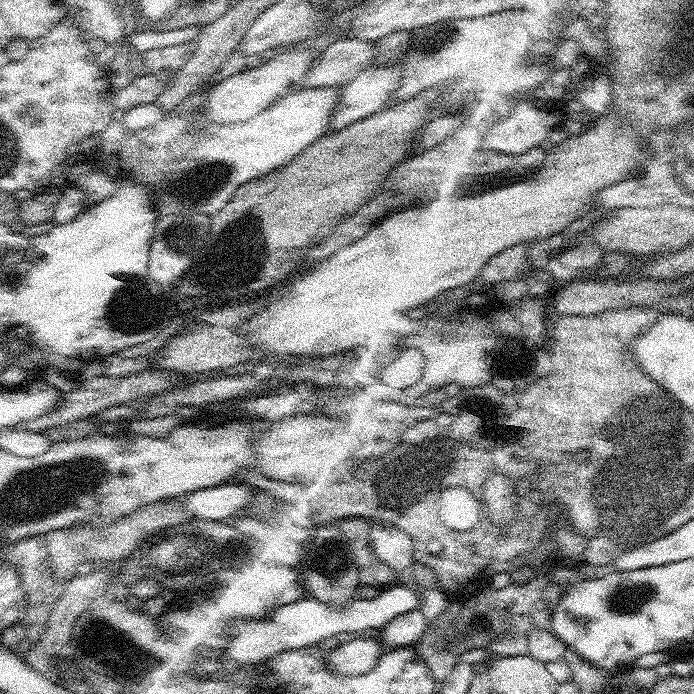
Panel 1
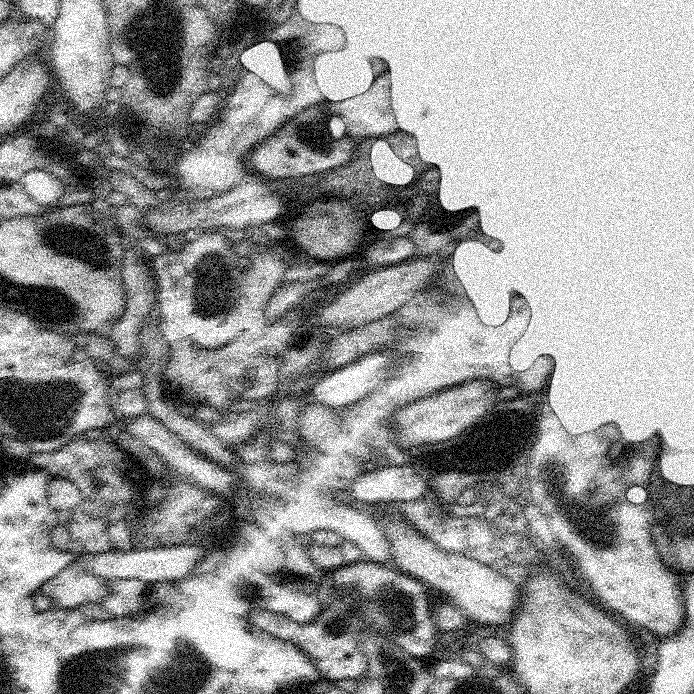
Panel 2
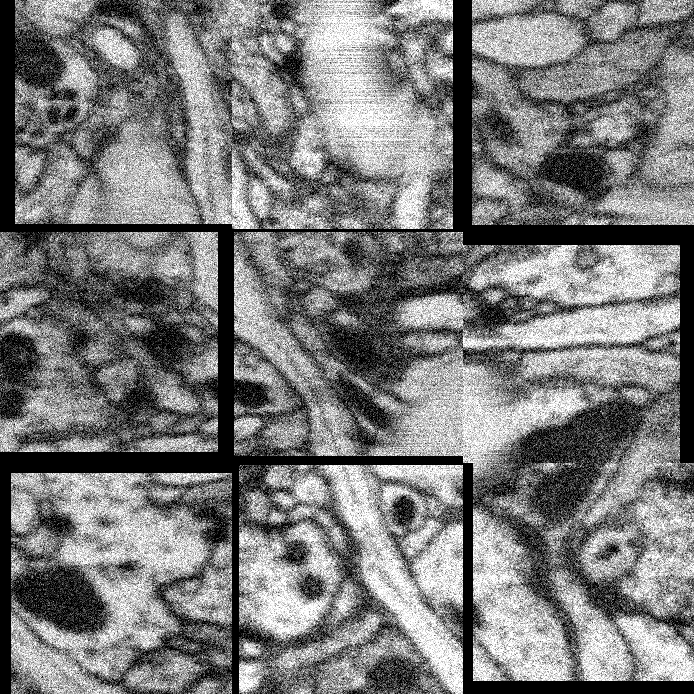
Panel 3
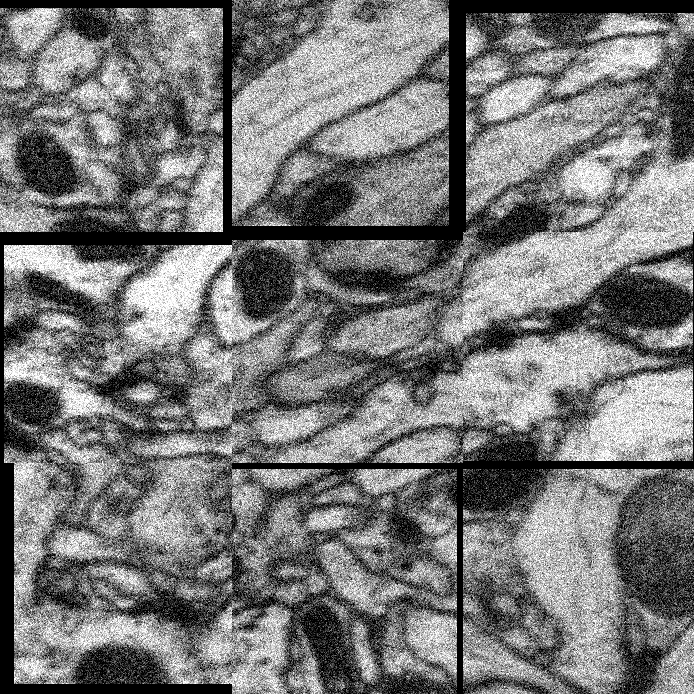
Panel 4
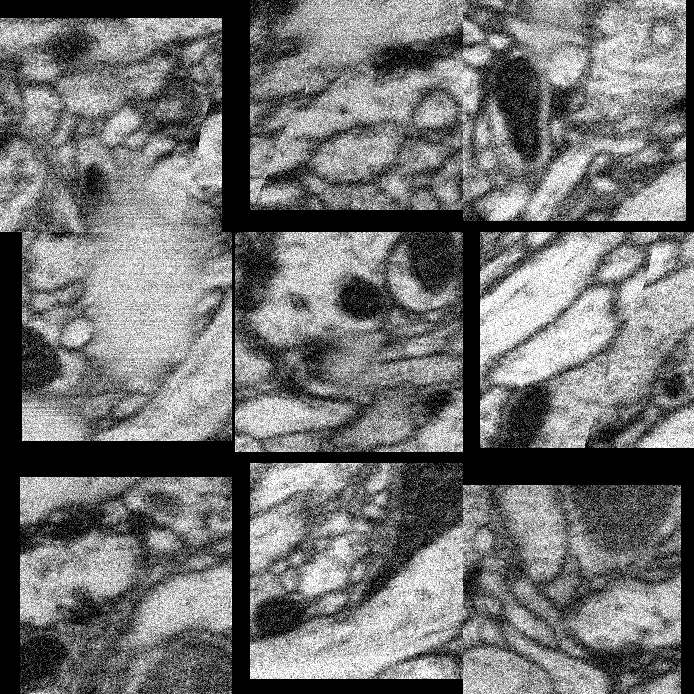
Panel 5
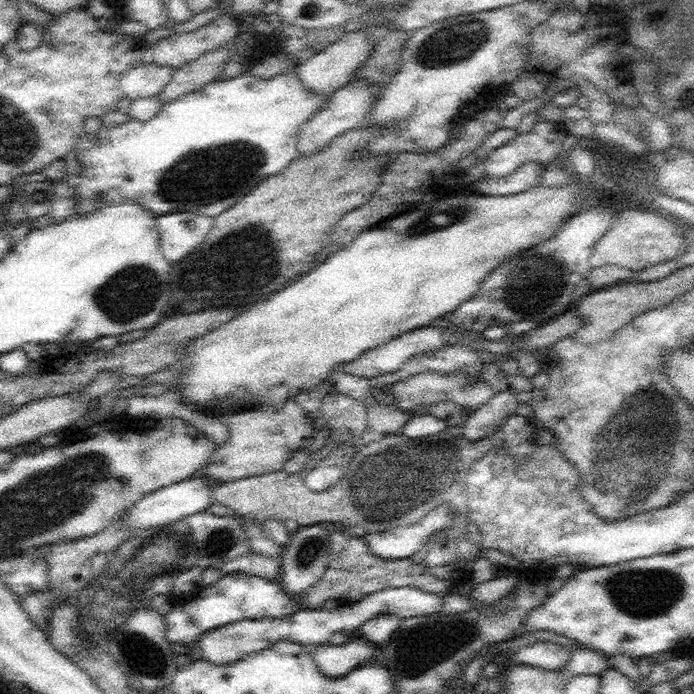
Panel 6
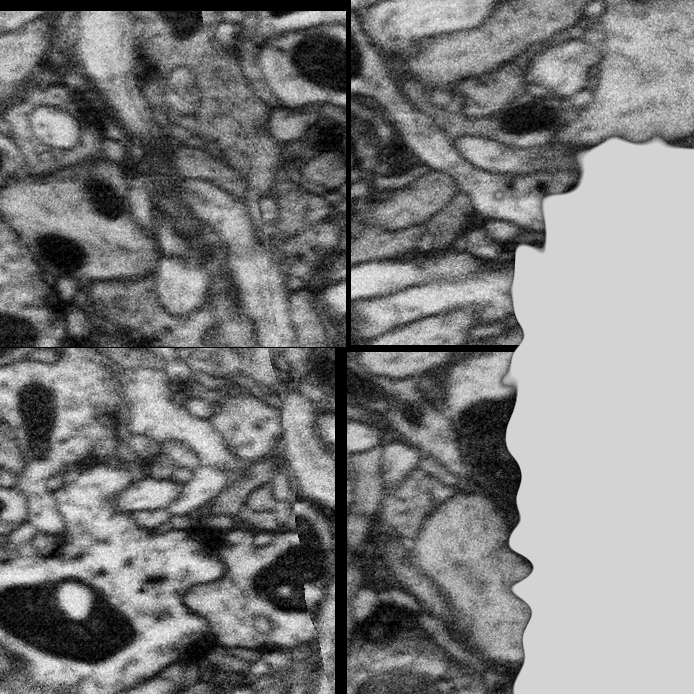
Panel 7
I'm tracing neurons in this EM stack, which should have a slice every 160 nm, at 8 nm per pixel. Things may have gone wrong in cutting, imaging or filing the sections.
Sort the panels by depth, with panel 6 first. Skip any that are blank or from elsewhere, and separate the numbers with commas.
6, 1, 5, 4, 2, 7, 3

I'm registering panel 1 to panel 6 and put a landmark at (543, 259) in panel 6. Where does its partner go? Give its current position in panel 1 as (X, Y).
(531, 240)

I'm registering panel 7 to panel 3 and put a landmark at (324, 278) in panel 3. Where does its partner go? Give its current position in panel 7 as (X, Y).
(311, 260)

